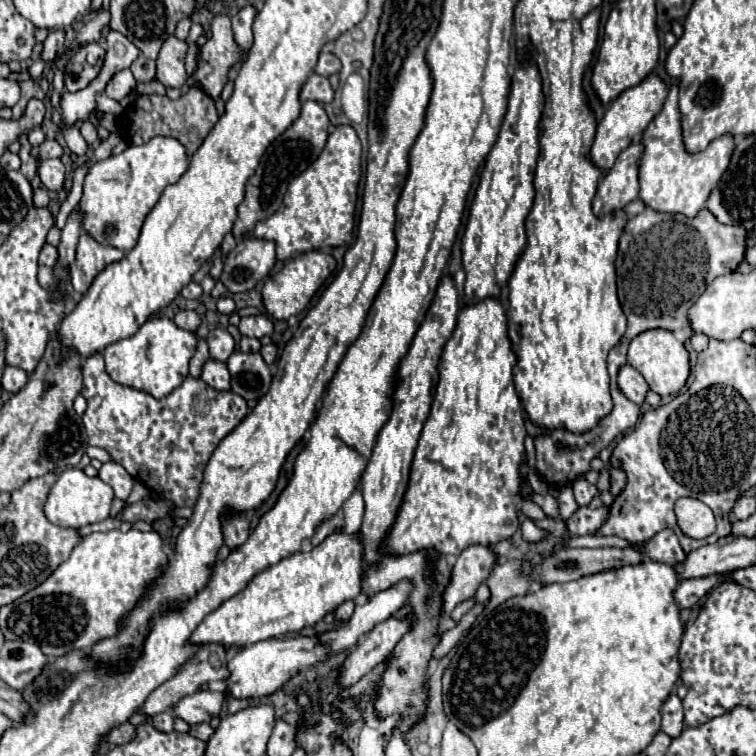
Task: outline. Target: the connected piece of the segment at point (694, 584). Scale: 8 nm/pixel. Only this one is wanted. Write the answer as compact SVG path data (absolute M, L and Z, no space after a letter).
M712 574L712 576L704 576L704 578L684 578L678 582L676 602L682 610L692 608L692 606L700 604L700 600L704 596L708 596L708 592L718 584L720 584L720 574Z

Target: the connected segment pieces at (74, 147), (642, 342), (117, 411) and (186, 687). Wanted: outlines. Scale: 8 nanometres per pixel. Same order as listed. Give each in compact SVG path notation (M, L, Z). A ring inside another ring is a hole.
M76 122L76 126L70 126L68 132L66 132L66 142L68 142L68 148L70 152L74 152L76 156L84 156L88 152L88 144L84 142L82 136L78 136L78 128L80 128L80 122Z
M646 330L644 334L638 334L628 346L628 364L640 370L650 390L660 396L676 396L690 374L688 350L670 330Z
M102 352L88 356L82 372L82 396L88 402L84 412L88 444L108 450L112 460L122 464L148 490L172 500L176 506L192 508L198 500L202 474L212 452L248 414L246 400L234 392L218 392L192 376L186 376L182 386L170 396L156 400L150 394L112 382L106 374Z
M202 646L194 658L190 658L174 678L158 686L140 712L154 716L164 710L170 710L180 698L198 692L204 684L212 680L226 680L228 678L228 666L226 666L226 652L220 650L220 646ZM212 660L216 660L216 666L212 666Z

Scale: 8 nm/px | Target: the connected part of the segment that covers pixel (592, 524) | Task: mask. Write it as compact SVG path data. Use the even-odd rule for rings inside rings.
M578 508L576 514L566 522L568 536L574 538L574 536L582 536L582 534L596 534L596 530L604 524L604 520L607 518L608 510Z

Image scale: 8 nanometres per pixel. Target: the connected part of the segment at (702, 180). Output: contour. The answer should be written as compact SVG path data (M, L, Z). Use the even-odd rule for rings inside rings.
M674 82L662 110L648 124L642 136L642 144L644 156L640 160L640 198L654 210L682 212L688 218L694 218L704 208L708 194L714 190L716 182L720 182L724 170L728 168L734 150L734 136L724 134L712 140L702 152L686 152L682 142L682 118L678 110L678 82Z

